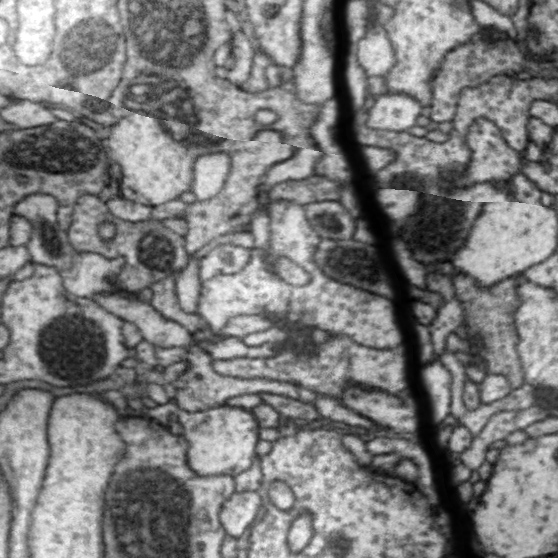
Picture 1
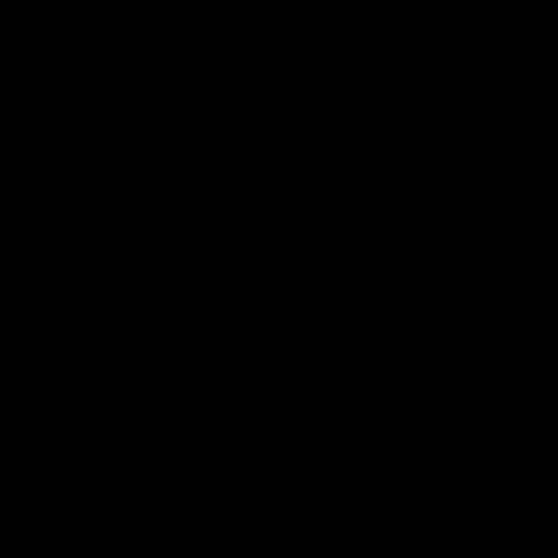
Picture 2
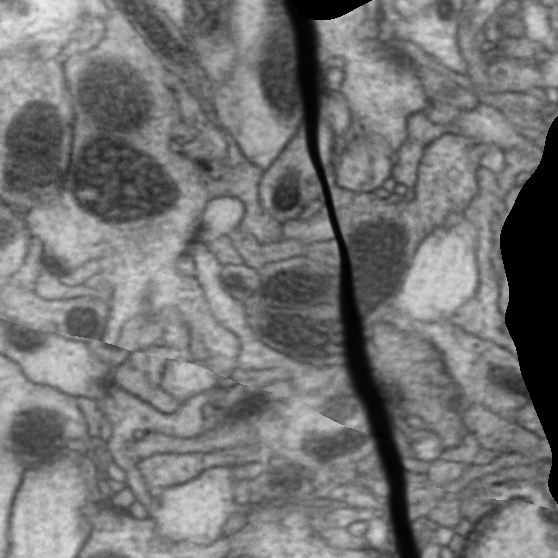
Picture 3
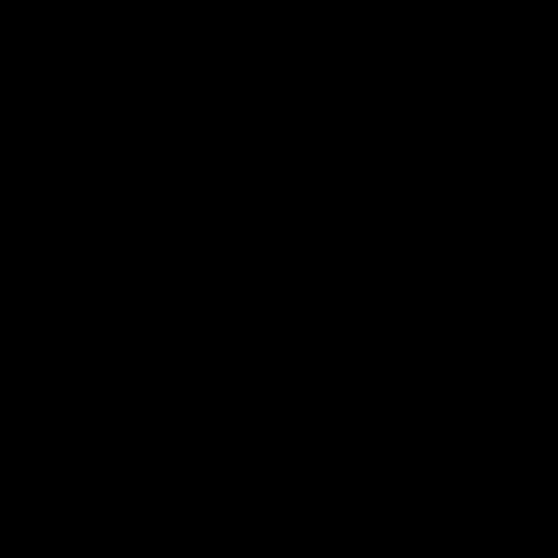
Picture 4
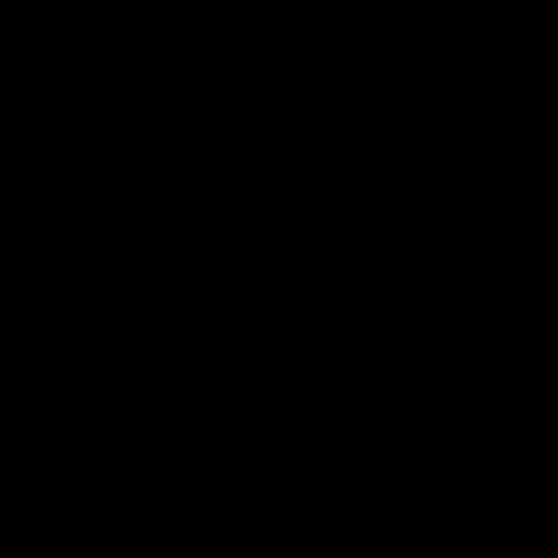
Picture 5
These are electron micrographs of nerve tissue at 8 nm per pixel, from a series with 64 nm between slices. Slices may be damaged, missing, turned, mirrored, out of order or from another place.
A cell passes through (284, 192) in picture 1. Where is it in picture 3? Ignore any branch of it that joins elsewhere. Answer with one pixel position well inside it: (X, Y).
(223, 248)

